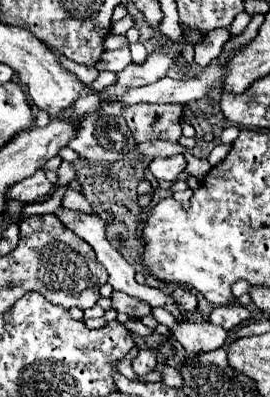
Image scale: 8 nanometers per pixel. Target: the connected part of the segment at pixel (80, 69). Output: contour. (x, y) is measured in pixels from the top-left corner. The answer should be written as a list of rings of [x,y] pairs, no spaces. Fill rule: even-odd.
[[[59,55],[59,61],[61,61],[61,65],[65,65],[65,69],[69,69],[71,73],[75,73],[75,75],[77,75],[77,79],[79,79],[81,83],[91,83],[91,81],[97,77],[97,69],[95,69],[95,67],[77,65],[77,63],[69,61],[69,59],[67,59],[67,57],[63,57],[63,55]]]

